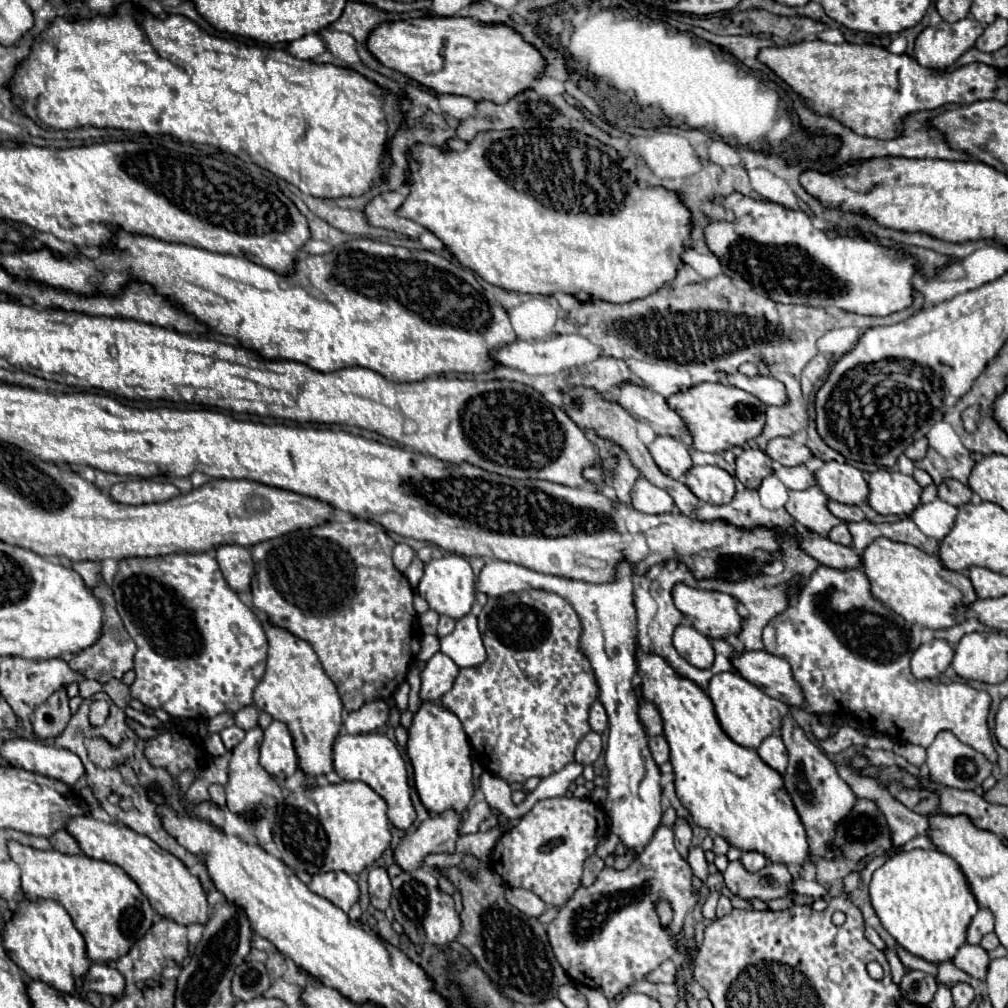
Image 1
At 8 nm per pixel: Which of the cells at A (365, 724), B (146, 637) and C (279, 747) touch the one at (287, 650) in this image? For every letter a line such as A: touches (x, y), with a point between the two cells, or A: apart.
A: touches (343, 722)
B: touches (266, 659)
C: touches (292, 737)

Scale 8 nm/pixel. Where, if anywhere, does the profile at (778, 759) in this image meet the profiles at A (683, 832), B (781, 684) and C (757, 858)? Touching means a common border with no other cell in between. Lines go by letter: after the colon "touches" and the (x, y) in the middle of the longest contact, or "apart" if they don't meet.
A: apart
B: apart
C: apart

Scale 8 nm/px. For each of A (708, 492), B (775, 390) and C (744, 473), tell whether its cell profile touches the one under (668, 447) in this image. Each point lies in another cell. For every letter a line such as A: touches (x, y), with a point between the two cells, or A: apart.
A: touches (686, 472)
B: apart
C: apart

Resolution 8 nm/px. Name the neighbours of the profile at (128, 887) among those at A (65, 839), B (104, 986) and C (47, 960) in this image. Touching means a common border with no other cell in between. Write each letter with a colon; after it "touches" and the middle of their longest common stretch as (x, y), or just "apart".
A: touches (65, 853)
B: touches (101, 962)
C: touches (70, 919)

